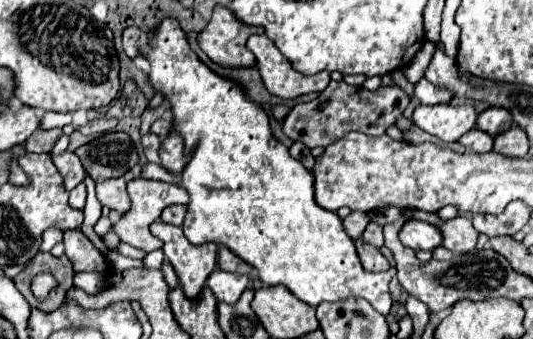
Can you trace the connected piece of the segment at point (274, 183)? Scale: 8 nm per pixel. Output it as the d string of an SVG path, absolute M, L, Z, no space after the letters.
M166 18L154 30L156 48L142 48L142 56L150 62L152 70L148 74L154 90L160 90L170 102L174 114L174 128L182 132L186 148L194 150L190 164L182 172L182 186L190 194L188 214L184 220L184 236L192 244L224 244L236 256L246 260L258 270L260 280L266 286L282 284L298 300L318 306L320 302L338 302L346 298L364 298L380 314L388 314L392 306L392 296L388 284L394 270L388 272L366 272L360 264L352 238L344 232L338 214L320 208L314 202L314 176L308 172L300 160L288 154L288 148L278 142L268 124L268 114L244 96L244 90L232 80L220 78L208 66L204 66L198 56L190 50L186 34L180 30L178 20Z

